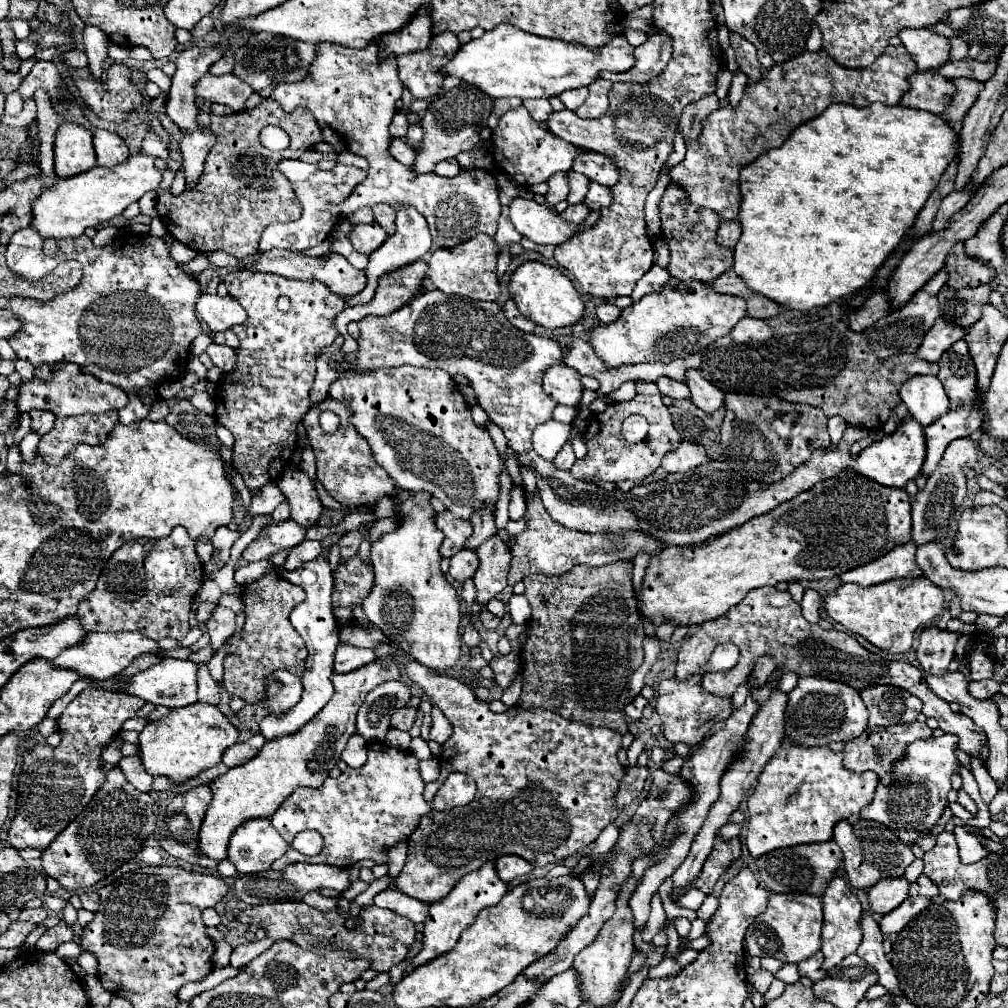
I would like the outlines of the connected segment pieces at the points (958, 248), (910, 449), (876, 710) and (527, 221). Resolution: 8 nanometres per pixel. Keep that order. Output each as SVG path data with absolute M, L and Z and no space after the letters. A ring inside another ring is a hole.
M958 242L948 258L946 258L946 268L948 268L948 286L952 290L960 290L960 288L976 288L980 284L990 284L996 278L996 270L978 260L978 258L970 258L964 250L964 242Z
M906 418L894 434L872 442L868 448L864 448L858 454L856 464L854 464L854 472L872 480L872 482L882 484L882 486L904 488L908 480L914 480L920 474L924 458L926 458L924 426L918 426L918 422L914 418Z
M868 686L860 690L860 698L870 712L868 728L914 722L922 712L918 698L894 686Z
M520 196L510 202L510 222L522 236L536 244L560 246L580 232L576 224L564 222L560 214L552 212L548 206Z

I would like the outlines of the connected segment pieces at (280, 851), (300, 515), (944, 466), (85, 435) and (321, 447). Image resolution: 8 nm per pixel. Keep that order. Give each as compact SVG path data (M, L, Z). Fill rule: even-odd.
M250 818L234 830L228 844L228 860L240 874L256 874L270 870L272 862L284 856L288 846L270 818Z
M286 466L276 480L276 486L284 492L292 510L290 518L294 522L300 526L314 526L320 520L322 504L318 500L314 482L306 472Z
M958 438L948 444L934 474L926 480L926 488L922 492L918 492L918 496L912 504L912 538L918 542L918 546L932 542L936 538L954 536L960 506L962 506L964 494L966 494L966 476L964 474L966 474L966 468L970 466L970 462L976 462L976 460L978 460L978 448L972 438Z
M118 412L56 418L54 428L40 438L38 456L48 466L60 464L66 456L74 452L78 444L90 444L90 446L104 444L116 422L118 422Z
M326 398L324 402L314 406L314 410L310 410L304 416L304 428L310 438L314 456L316 456L316 468L318 468L316 476L320 478L320 482L324 484L324 488L330 492L330 496L334 500L338 500L340 504L344 504L348 508L354 508L354 506L374 504L380 496L392 494L392 490L396 488L392 478L376 464L366 440L350 426L350 410L346 410L346 406L340 406L340 402ZM324 410L332 410L340 418L340 426L334 434L324 432L318 424L318 416Z

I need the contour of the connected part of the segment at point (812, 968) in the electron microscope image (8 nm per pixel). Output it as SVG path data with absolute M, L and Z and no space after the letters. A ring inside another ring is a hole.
M822 952L810 956L806 962L800 962L800 964L798 964L800 976L808 976L812 982L816 982L816 980L820 980L820 978L826 978L828 972L822 968L822 964L824 964L824 954L822 954Z

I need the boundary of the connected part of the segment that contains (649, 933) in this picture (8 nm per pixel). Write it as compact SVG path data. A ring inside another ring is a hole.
M654 894L652 896L652 912L650 912L650 918L648 918L648 924L644 928L642 935L645 937L645 942L651 942L656 932L660 932L664 928L664 922L666 922L666 912L662 908L662 902L660 902L660 894Z

